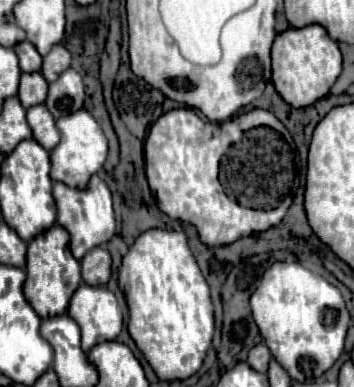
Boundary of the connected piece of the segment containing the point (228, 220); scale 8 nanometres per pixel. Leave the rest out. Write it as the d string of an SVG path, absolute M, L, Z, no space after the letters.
M178 107L158 117L146 135L146 141L144 141L146 177L160 211L172 219L192 223L198 229L200 241L208 247L228 245L240 237L262 233L278 225L282 217L286 215L286 205L270 209L270 211L240 207L236 201L230 201L226 197L220 185L220 161L224 149L234 139L242 139L242 133L246 129L252 129L258 125L266 125L280 133L286 133L286 127L266 109L252 109L248 113L226 119L222 123L214 123L214 121L198 117L188 107Z

